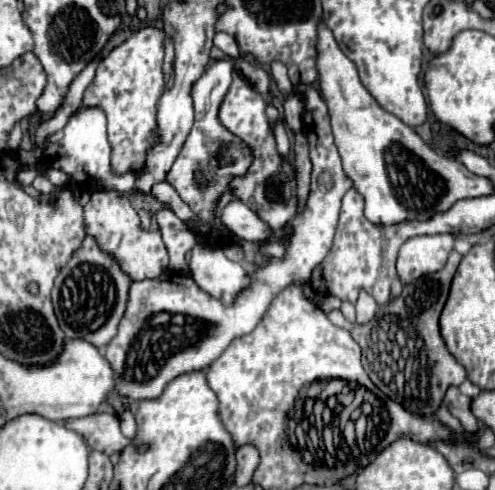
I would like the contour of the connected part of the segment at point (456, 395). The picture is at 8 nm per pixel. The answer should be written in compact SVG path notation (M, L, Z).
M450 386L446 392L446 398L444 398L444 406L450 410L452 416L456 416L462 422L464 430L468 434L476 434L478 432L478 420L470 410L470 402L472 402L472 398L464 396L456 386Z

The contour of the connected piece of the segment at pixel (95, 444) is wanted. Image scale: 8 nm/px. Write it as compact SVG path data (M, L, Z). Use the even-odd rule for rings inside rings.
M90 414L84 418L70 418L64 422L64 426L82 434L92 450L100 450L108 456L122 452L124 446L132 444L132 440L120 432L120 420L116 414Z

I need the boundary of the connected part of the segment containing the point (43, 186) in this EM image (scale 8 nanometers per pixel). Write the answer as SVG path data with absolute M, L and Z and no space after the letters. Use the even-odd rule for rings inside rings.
M38 176L34 182L32 182L32 186L40 192L40 194L58 194L58 188L48 180L48 178L44 178L44 176Z

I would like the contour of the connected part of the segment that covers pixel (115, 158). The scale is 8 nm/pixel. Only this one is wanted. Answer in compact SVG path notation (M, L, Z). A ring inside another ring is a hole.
M146 26L134 32L128 40L116 46L96 68L92 84L86 88L80 106L96 106L106 112L108 140L112 146L112 170L124 174L124 170L144 170L144 158L156 144L156 104L166 90L164 72L160 68L164 60L164 32Z

